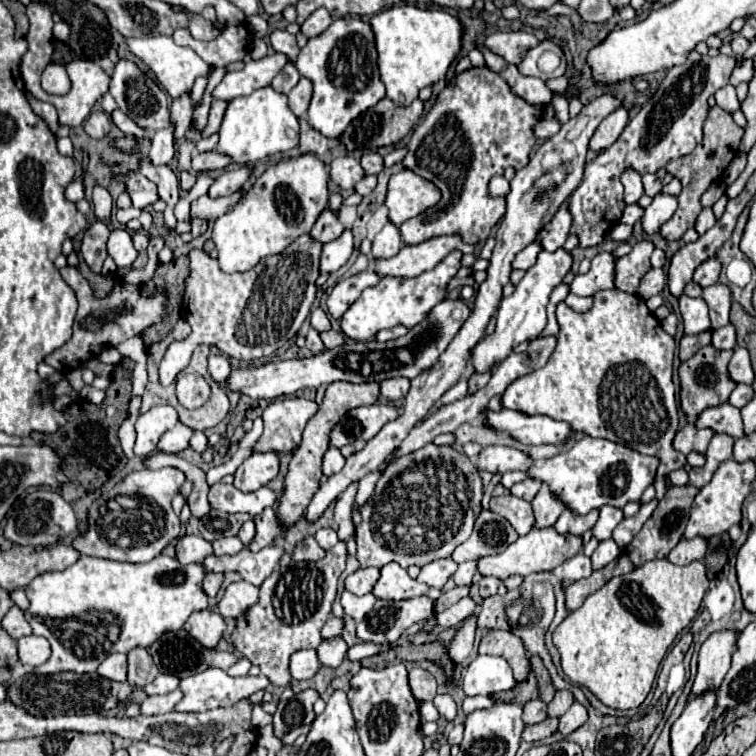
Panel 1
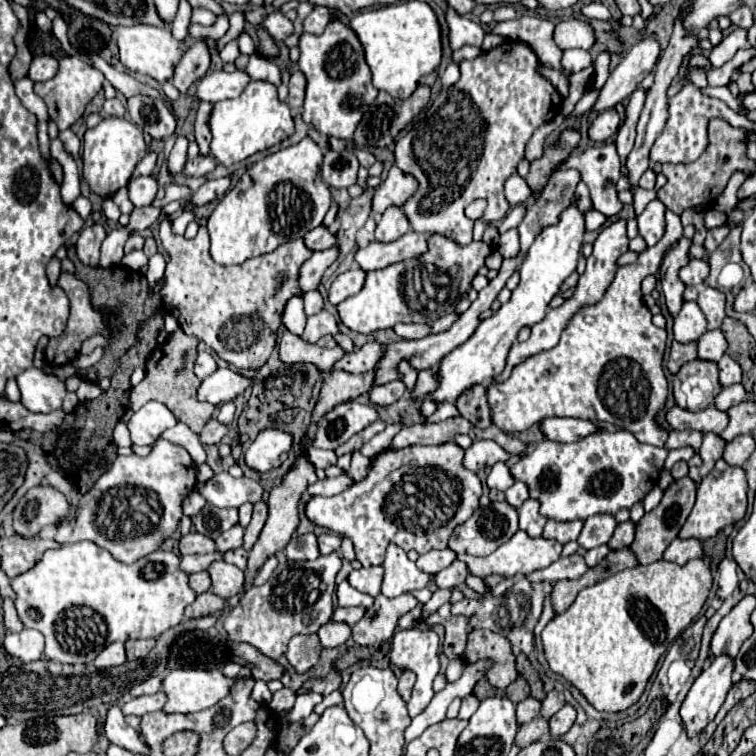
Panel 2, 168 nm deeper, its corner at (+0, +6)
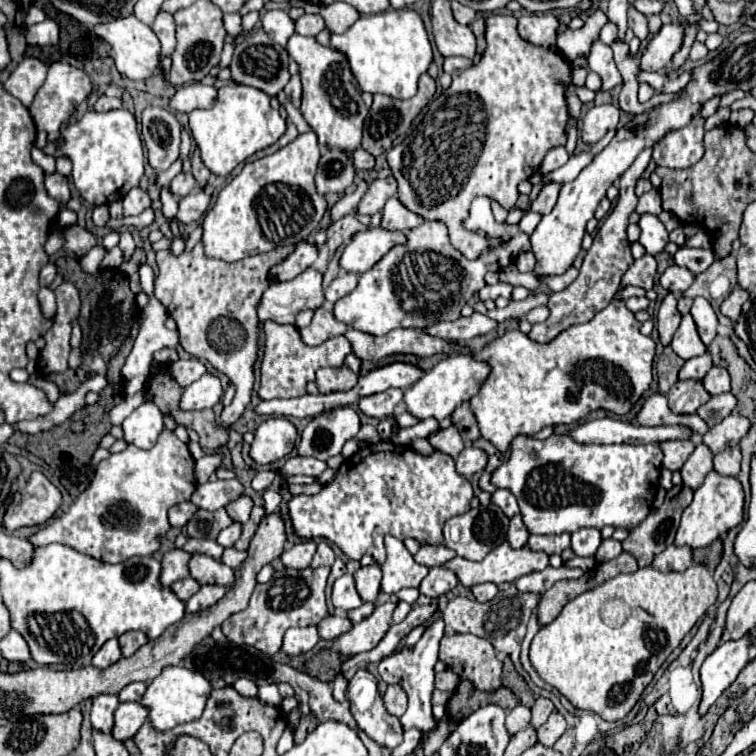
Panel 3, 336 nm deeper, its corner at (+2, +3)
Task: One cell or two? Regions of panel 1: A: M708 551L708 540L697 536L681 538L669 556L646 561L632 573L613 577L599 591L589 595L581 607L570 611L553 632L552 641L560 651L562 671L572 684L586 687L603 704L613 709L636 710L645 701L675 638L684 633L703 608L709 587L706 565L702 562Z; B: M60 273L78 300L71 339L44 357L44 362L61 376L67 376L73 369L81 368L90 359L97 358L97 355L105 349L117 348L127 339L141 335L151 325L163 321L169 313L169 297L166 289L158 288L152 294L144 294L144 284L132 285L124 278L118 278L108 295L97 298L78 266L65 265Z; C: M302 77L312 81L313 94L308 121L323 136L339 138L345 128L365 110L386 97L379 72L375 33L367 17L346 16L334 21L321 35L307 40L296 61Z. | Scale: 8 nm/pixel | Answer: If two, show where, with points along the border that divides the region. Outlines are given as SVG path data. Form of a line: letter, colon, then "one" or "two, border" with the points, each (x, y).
A: two, border (665, 558), (680, 565), (692, 560), (701, 560)
B: one
C: one

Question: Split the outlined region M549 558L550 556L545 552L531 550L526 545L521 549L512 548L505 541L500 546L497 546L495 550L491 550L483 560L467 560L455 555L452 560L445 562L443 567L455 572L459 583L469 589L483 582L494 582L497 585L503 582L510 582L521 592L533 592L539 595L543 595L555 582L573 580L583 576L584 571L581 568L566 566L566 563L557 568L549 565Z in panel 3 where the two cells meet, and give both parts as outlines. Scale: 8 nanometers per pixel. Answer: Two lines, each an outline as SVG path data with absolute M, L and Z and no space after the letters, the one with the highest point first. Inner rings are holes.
M505 541L500 546L497 546L495 550L491 550L483 560L467 560L455 555L452 560L445 562L443 567L455 572L459 583L470 589L472 586L483 582L494 582L497 585L503 582L514 584L518 578L525 576L525 574L545 570L547 566L550 566L549 558L550 556L545 552L531 550L531 548L526 545L521 549L512 548L512 546Z
M566 563L557 568L550 565L543 571L521 576L513 585L521 592L533 592L534 594L543 595L555 582L581 578L583 573L584 571L581 568L566 566Z

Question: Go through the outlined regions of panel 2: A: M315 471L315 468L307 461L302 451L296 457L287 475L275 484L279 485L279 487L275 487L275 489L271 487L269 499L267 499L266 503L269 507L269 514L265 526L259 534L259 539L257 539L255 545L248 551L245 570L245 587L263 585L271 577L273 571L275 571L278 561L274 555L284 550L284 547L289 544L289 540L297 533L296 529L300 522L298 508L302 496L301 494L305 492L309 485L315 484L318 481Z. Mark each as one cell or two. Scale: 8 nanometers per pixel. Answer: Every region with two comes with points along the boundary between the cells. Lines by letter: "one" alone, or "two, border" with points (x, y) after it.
A: two, border (273, 556), (271, 555), (259, 568), (253, 580), (254, 585)

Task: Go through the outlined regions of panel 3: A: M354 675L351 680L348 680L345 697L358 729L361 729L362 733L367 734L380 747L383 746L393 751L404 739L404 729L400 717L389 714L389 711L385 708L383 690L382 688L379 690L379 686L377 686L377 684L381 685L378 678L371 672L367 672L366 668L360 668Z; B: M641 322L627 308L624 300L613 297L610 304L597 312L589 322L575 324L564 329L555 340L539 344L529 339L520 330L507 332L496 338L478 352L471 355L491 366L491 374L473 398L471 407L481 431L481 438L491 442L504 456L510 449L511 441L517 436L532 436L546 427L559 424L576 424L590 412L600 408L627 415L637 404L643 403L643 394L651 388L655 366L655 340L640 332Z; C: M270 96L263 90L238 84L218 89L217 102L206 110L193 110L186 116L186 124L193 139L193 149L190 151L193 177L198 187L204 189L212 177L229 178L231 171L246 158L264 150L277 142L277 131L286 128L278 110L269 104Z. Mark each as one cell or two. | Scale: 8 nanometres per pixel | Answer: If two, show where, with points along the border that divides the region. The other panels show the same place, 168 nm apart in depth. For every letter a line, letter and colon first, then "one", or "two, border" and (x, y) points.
A: one
B: one
C: two, border (194, 146), (198, 148), (204, 165), (213, 176)

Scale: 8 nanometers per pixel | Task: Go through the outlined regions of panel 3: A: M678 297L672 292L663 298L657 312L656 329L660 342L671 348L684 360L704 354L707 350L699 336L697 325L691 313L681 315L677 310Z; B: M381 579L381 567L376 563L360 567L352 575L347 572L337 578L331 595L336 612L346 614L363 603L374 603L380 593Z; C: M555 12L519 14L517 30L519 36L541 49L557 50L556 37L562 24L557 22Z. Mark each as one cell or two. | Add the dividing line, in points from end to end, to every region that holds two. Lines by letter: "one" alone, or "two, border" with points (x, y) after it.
A: two, border (682, 315), (670, 339), (670, 344)
B: two, border (352, 574), (356, 592), (363, 602)
C: one

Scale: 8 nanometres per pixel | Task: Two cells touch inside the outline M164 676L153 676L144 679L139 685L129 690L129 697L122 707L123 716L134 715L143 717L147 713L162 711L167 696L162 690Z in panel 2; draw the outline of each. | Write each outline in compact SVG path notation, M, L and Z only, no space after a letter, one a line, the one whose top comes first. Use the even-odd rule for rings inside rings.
M153 676L149 679L144 679L139 685L135 685L129 690L131 697L140 697L142 695L150 695L152 693L157 693L162 690L162 682L164 676Z
M163 690L150 695L142 695L135 698L129 697L122 707L122 713L123 716L143 717L147 713L162 711L166 701L167 696L165 696Z

